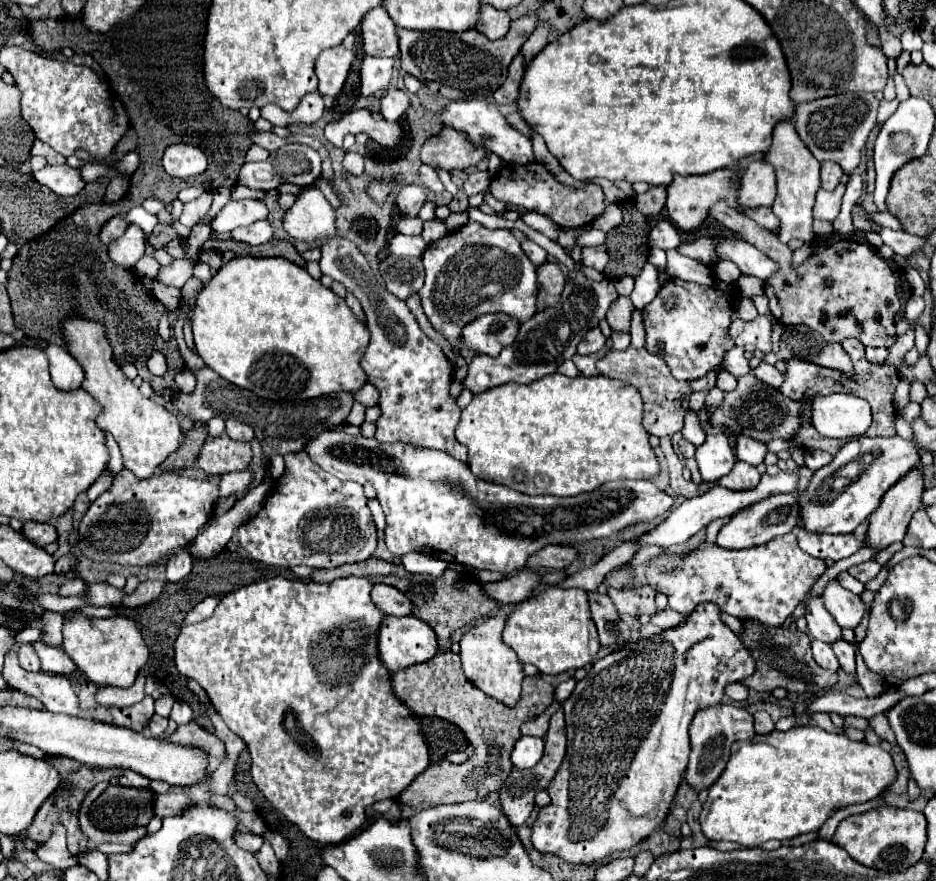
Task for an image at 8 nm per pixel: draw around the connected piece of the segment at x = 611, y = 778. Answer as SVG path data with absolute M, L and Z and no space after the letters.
M712 602L696 606L696 610L672 630L598 658L562 706L570 746L556 778L546 788L550 804L540 808L536 822L532 824L532 848L568 864L594 864L614 852L638 846L654 830L660 830L688 764L688 726L696 710L718 704L724 696L726 684L740 682L752 674L754 660L750 652L720 620L720 610Z

